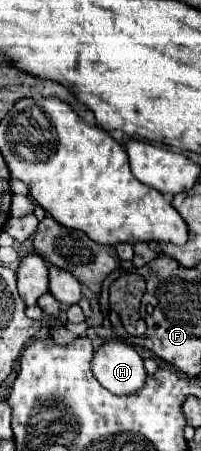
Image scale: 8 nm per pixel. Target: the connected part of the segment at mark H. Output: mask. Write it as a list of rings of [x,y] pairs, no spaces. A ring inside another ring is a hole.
[[[106,342],[92,360],[92,372],[112,394],[136,394],[146,384],[144,360],[138,352],[122,342]]]

